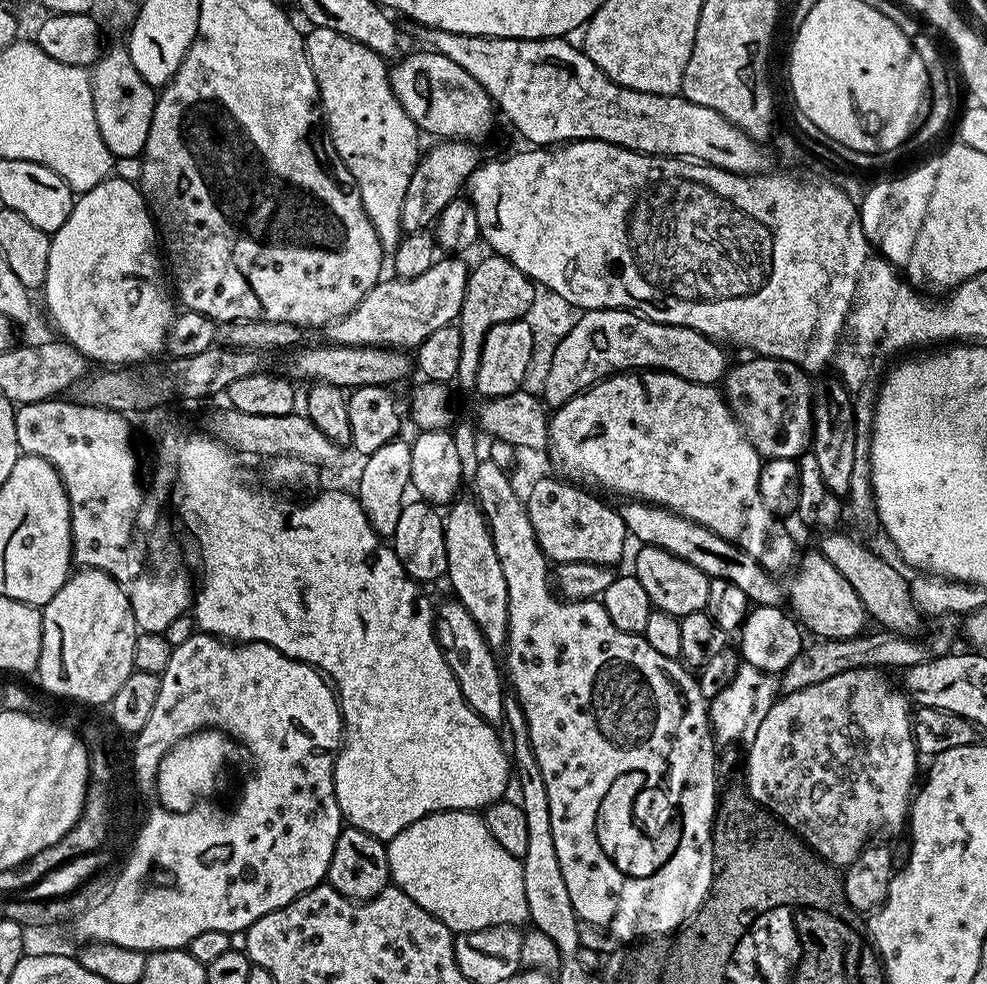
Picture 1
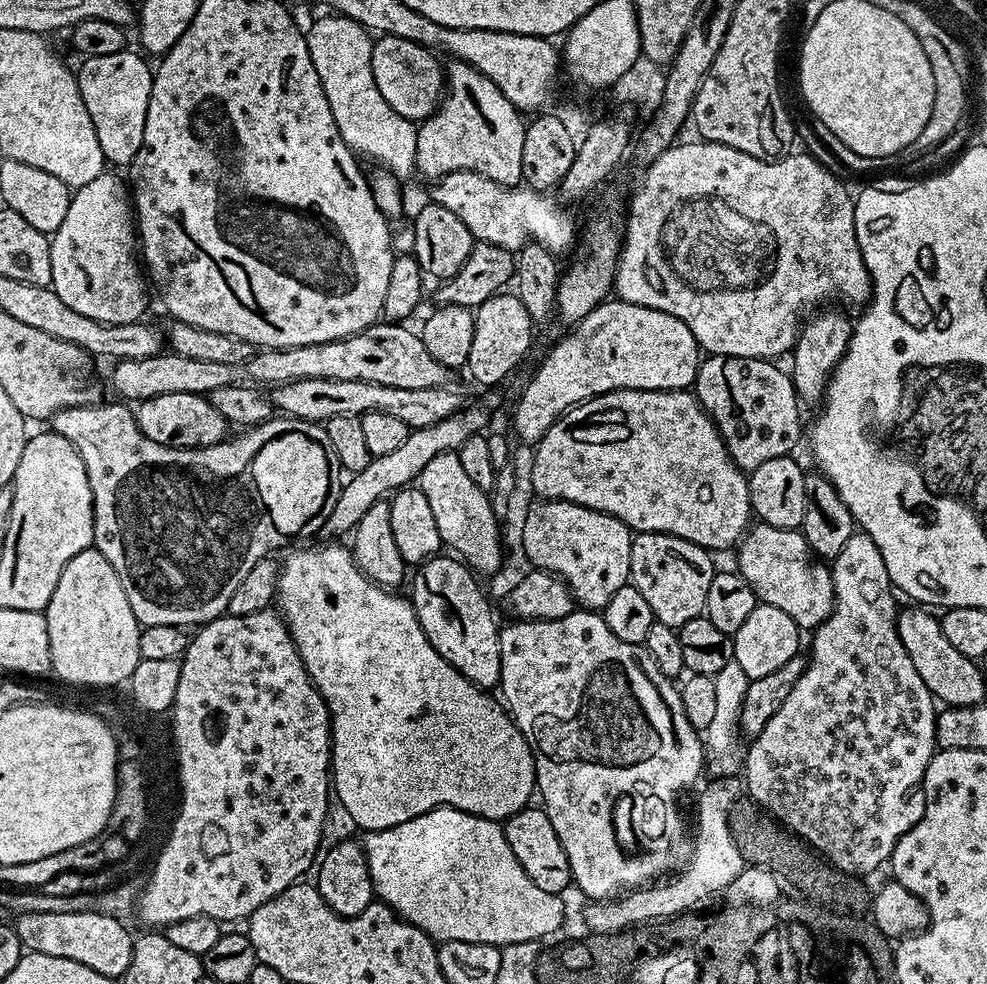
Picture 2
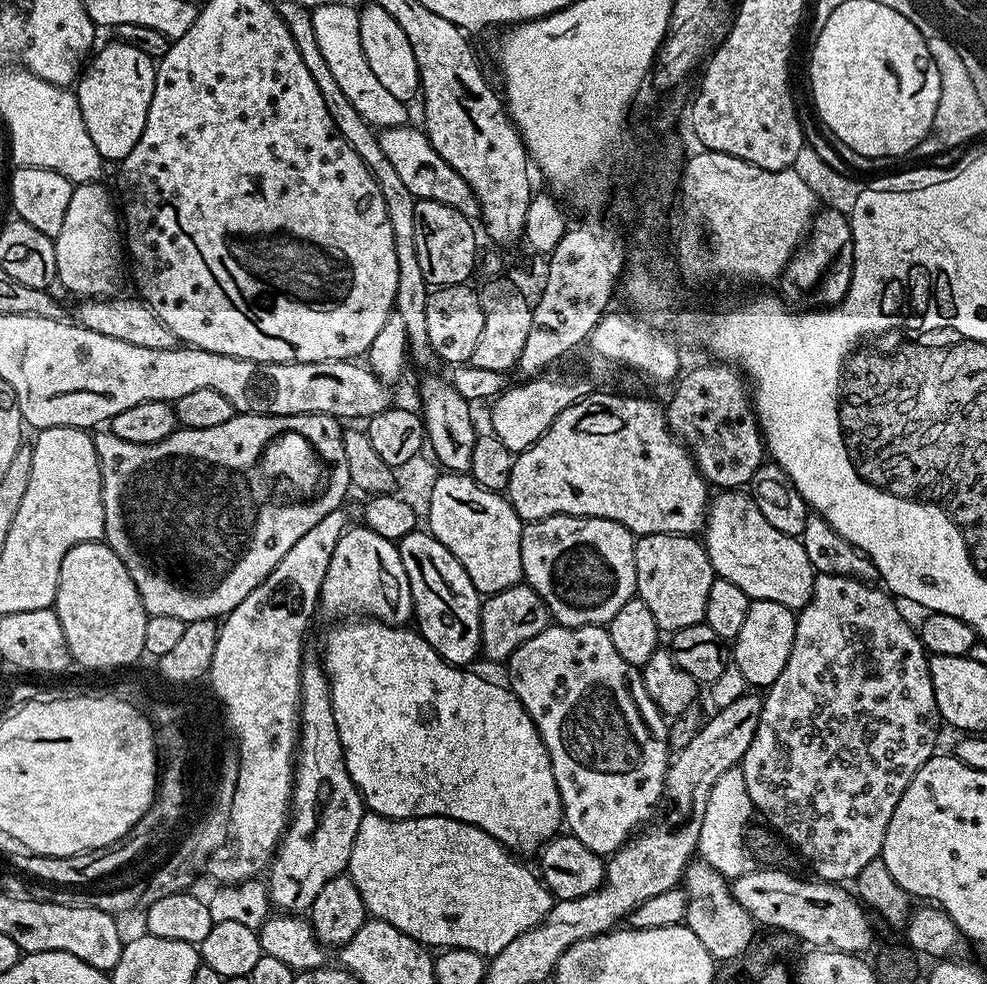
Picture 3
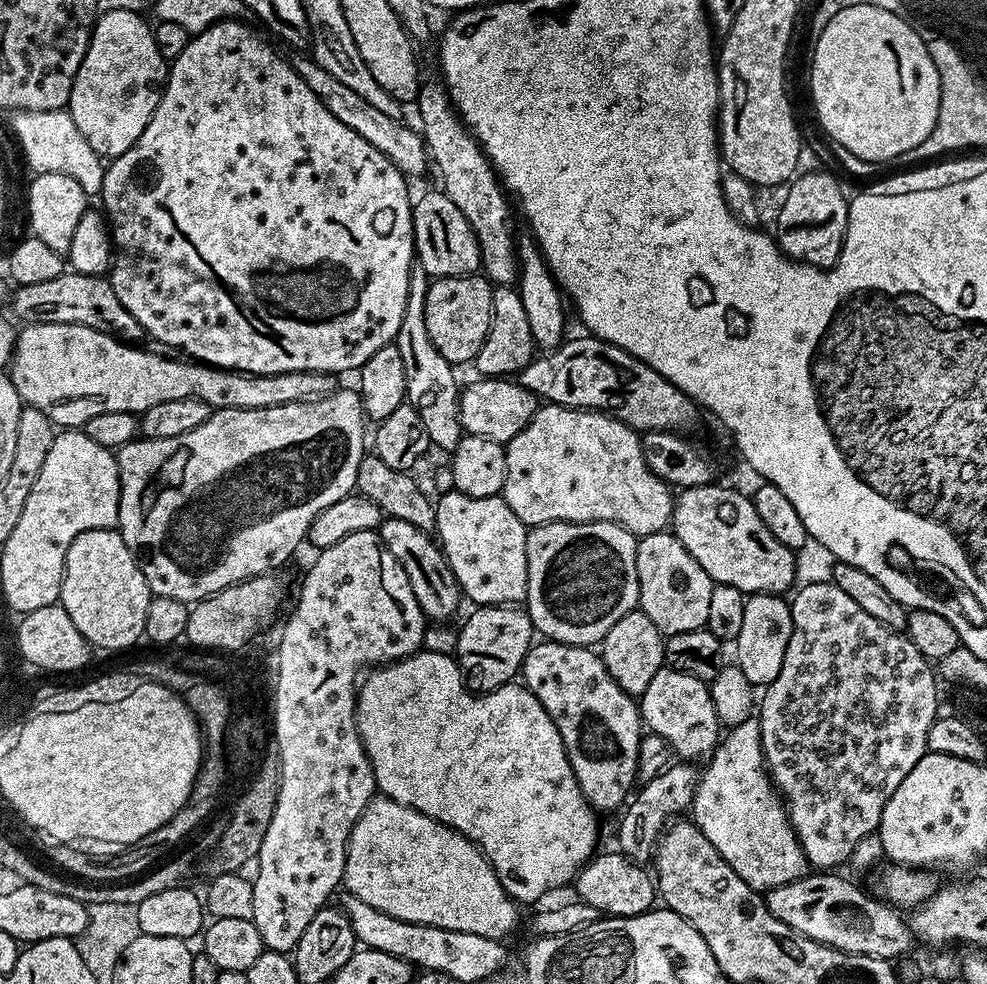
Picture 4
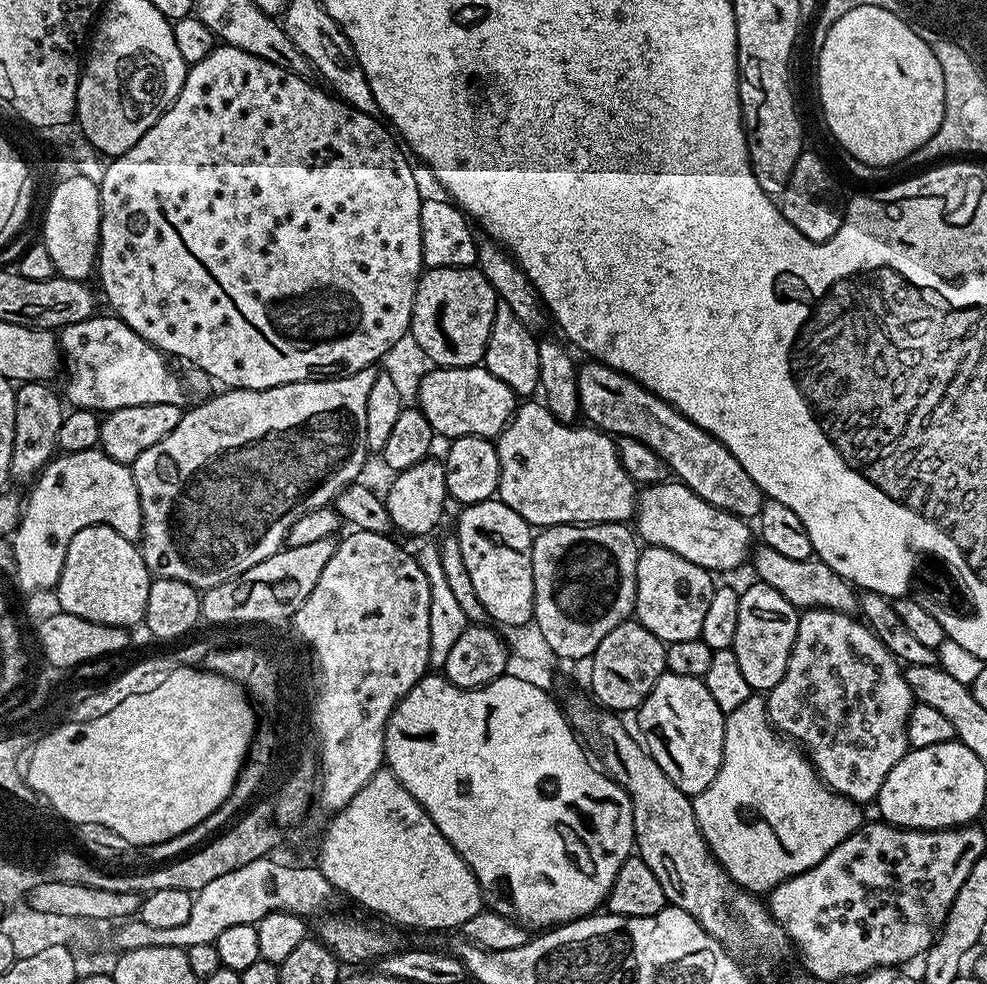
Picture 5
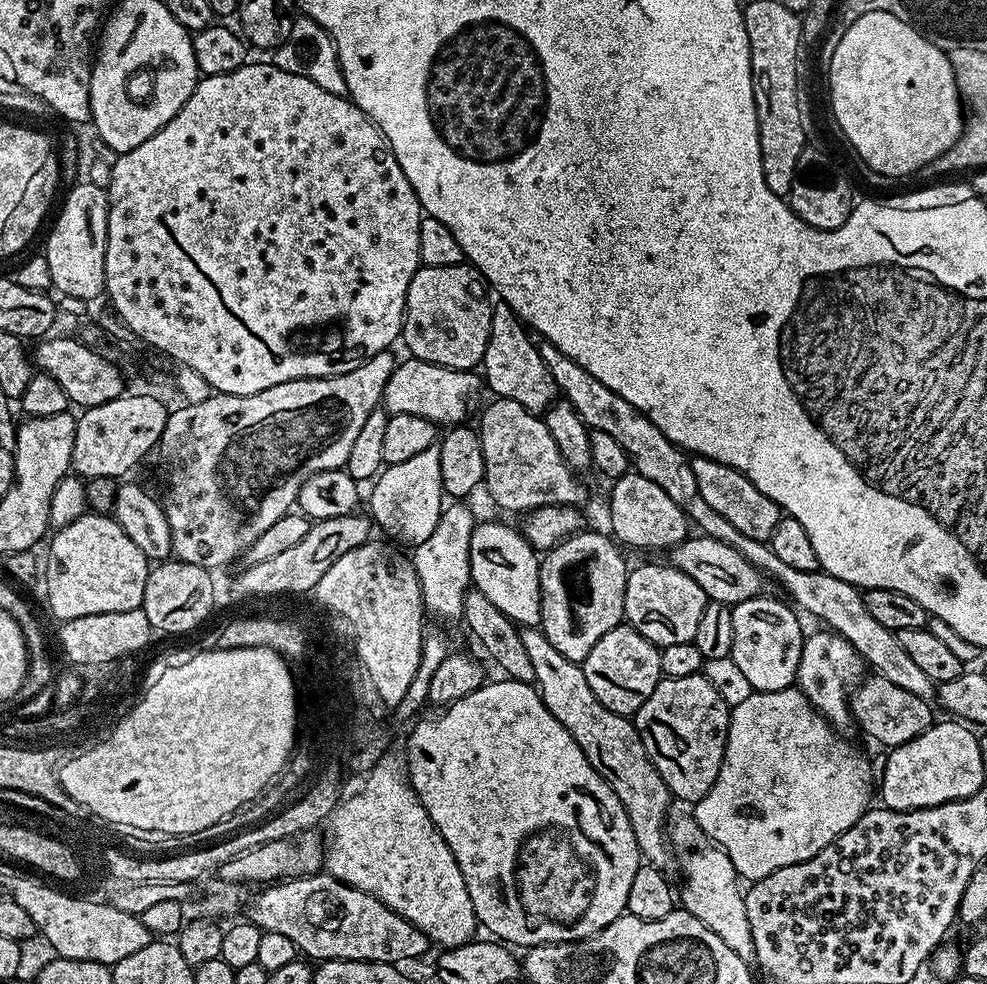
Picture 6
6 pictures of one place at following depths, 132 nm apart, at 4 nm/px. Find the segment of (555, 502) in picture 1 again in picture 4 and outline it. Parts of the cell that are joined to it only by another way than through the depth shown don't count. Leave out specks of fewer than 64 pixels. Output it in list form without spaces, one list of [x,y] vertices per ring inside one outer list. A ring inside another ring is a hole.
[[[592,520],[588,524],[535,525],[528,533],[526,542],[526,566],[528,567],[528,595],[526,611],[533,629],[541,637],[557,640],[560,644],[583,644],[596,646],[604,635],[628,612],[640,603],[638,570],[636,569],[636,541],[620,524],[610,520]]]

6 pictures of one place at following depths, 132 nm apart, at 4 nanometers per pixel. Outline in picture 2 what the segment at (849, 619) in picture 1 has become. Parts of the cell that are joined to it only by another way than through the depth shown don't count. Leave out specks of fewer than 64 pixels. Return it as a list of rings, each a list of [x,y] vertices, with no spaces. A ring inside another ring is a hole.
[[[763,522],[753,523],[744,539],[740,541],[736,554],[735,567],[740,575],[746,578],[746,582],[750,582],[757,601],[770,606],[778,606],[778,610],[794,618],[794,622],[801,630],[815,630],[832,613],[834,582],[829,565],[814,555],[812,547],[806,542],[803,531],[795,528],[775,528]]]

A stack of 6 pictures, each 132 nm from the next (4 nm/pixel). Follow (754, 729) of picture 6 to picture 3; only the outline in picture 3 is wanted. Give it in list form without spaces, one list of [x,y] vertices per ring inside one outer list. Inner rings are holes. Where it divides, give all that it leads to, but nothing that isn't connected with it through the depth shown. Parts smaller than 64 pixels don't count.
[[[743,767],[726,770],[726,774],[722,774],[718,782],[714,782],[710,798],[706,802],[706,814],[702,814],[702,830],[698,841],[699,859],[726,878],[743,876],[750,868],[750,857],[744,847],[744,834],[750,827],[753,819],[751,816],[754,816],[754,809],[746,790]]]

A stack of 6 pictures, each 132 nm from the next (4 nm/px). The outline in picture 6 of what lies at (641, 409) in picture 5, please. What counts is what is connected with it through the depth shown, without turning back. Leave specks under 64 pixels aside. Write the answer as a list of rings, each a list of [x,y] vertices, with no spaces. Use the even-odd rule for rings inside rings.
[[[693,455],[691,457],[694,478],[698,481],[698,491],[702,498],[713,509],[726,518],[746,538],[755,540],[771,541],[774,530],[782,518],[780,505],[775,504],[758,486],[751,484],[738,470],[726,466],[717,460],[711,460],[705,456]]]

